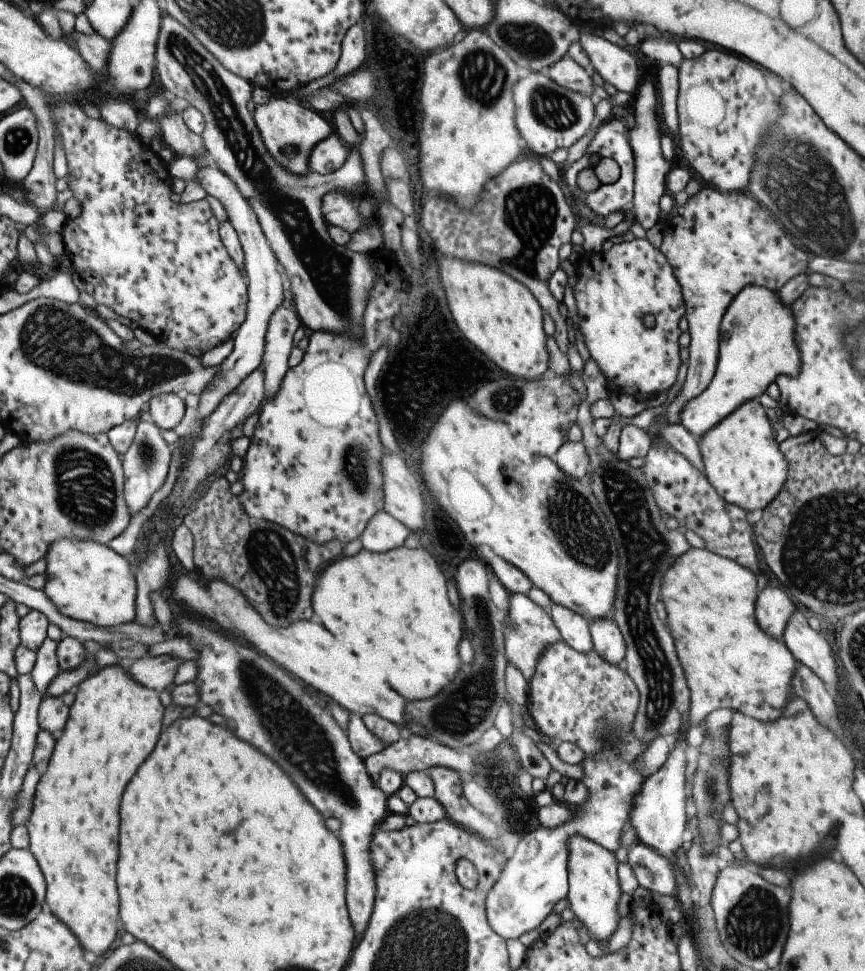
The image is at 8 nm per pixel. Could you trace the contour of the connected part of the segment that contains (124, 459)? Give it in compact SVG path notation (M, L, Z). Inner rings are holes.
M137 421L133 440L120 457L123 473L123 500L129 510L129 518L144 508L153 493L165 483L169 458L170 448L161 437L161 430L152 422Z

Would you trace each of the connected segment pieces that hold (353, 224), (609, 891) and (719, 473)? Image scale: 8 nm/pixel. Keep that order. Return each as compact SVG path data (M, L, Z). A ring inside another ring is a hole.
M331 192L329 196L325 196L325 200L323 200L323 216L325 216L327 224L343 228L349 234L357 232L365 224L365 218L357 212L357 204L347 200L339 192Z
M577 834L567 840L567 904L579 924L585 928L587 936L595 940L602 950L609 938L614 936L619 922L617 904L620 893L616 866L615 854L603 846Z
M757 398L747 400L709 428L697 441L703 472L713 490L725 502L745 511L765 508L783 488L787 478L785 456L781 454L764 412Z

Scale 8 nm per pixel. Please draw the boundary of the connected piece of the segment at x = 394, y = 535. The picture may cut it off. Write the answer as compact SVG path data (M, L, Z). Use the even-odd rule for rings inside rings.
M385 511L373 512L361 534L361 546L367 552L387 552L402 546L409 530Z

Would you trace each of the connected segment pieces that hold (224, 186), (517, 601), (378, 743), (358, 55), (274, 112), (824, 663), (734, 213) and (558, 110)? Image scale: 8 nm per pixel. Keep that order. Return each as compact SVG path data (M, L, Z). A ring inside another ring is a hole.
M209 160L209 166L197 170L197 182L199 186L203 188L203 192L209 196L213 196L215 200L218 200L227 214L227 219L231 223L233 230L237 233L237 238L243 252L243 270L245 270L245 281L247 285L247 306L243 322L239 325L236 332L233 335L233 348L229 352L229 356L222 360L218 366L217 376L213 376L213 380L205 386L205 392L201 392L197 408L195 408L195 420L191 424L191 430L187 436L183 436L181 440L181 462L179 462L178 470L185 468L185 462L189 458L189 450L191 450L191 444L189 440L195 440L201 426L203 426L203 420L218 408L219 402L231 394L239 384L241 380L251 374L259 364L261 364L261 356L263 356L263 340L265 340L265 328L267 328L267 322L269 322L269 316L271 312L275 312L275 308L279 304L287 303L286 291L285 291L285 274L280 270L280 267L275 260L275 254L273 250L269 248L259 224L257 224L257 218L253 214L253 209L249 206L249 202L241 196L241 192L237 190L237 186L233 184L233 180L229 180L223 172L217 170L217 166L212 160Z
M510 593L507 612L500 616L501 632L503 632L503 646L507 663L517 666L525 682L529 685L529 680L533 676L533 670L537 666L537 656L549 646L560 640L559 632L541 606L537 606L533 600L529 600L527 595L521 593Z
M348 713L348 716L347 740L353 752L357 753L357 756L360 756L361 760L387 748L387 744L383 744L381 738L377 738L375 734L371 734L371 732L363 726L361 717L358 714Z
M358 22L347 28L341 41L337 66L333 68L335 72L331 72L326 81L355 72L363 64L363 52L365 52L363 46L365 46L363 44L363 30Z
M273 99L255 106L252 117L269 156L273 156L273 160L277 160L277 164L281 164L281 168L285 168L293 174L308 172L307 156L309 156L311 148L319 140L333 134L332 126L319 116L319 112L310 106L303 106L300 104L300 100Z
M797 608L789 616L781 637L785 648L796 661L805 664L831 693L839 692L837 668L829 644L820 632L809 627L807 619Z
M705 186L683 205L674 205L661 222L659 246L671 266L685 306L688 326L688 365L685 380L675 398L667 404L661 418L648 424L648 434L657 437L663 424L680 424L679 412L709 384L716 367L721 318L735 294L749 284L779 290L789 278L803 272L810 257L779 228L767 210L749 198L747 192L719 192Z
M544 71L531 72L524 78L519 78L513 84L511 92L515 102L515 128L525 142L525 149L533 154L549 157L556 149L569 148L591 129L595 98L560 87Z

